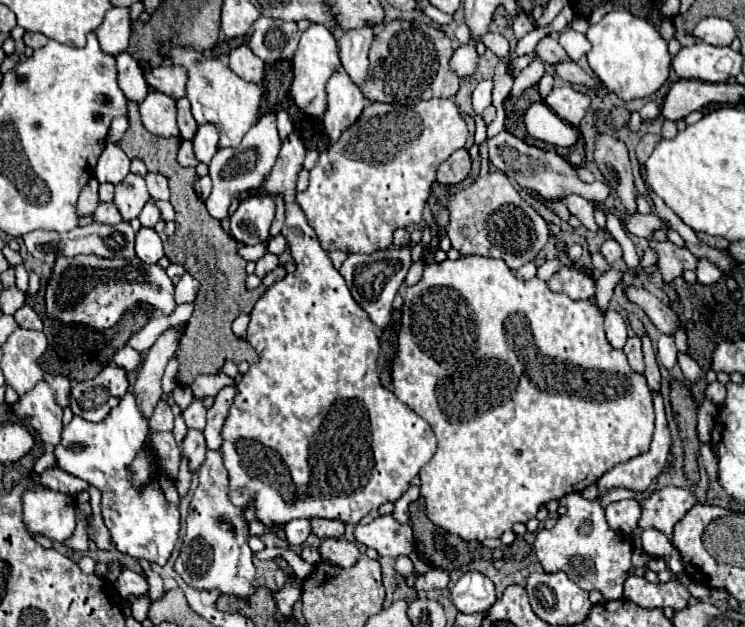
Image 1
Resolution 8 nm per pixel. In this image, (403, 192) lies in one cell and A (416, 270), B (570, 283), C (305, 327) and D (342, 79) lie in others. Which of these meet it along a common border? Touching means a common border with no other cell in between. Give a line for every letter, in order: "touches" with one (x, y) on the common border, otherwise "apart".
A: apart
B: apart
C: touches (310, 224)
D: touches (351, 125)

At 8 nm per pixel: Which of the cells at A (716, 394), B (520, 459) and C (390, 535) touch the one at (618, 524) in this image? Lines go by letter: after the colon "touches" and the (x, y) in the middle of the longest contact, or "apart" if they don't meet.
A: apart
B: apart
C: apart

